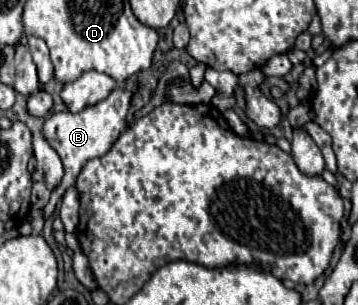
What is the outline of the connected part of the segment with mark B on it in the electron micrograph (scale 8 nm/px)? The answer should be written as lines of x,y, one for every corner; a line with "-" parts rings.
128,79
126,87
114,89
104,101
82,109
80,113
70,113
70,111
62,111
62,113
52,113
44,125
42,125
42,135
44,139
50,143
50,147
60,155
62,165
64,165
64,179
62,183
56,187
56,191
52,191
50,201
44,207
46,217
50,217
54,213
56,201
64,195
64,191
68,187
72,187
76,183
76,177
80,175
80,169
86,165
86,161
94,159
94,157
102,157
118,139
118,135
126,129
126,113
130,107
130,99
136,91
136,81

